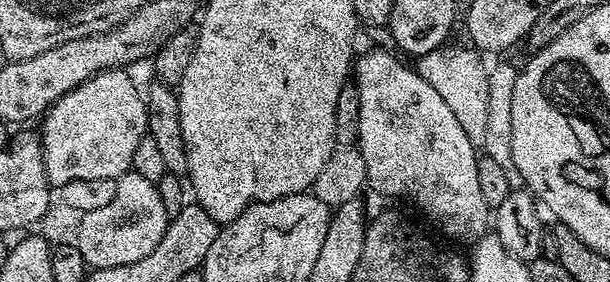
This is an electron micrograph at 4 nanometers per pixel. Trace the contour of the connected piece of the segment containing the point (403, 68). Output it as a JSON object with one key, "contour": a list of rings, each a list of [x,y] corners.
{"contour":[[[368,50],[361,58],[359,55],[355,59],[354,85],[358,88],[359,98],[358,132],[360,137],[358,149],[362,152],[362,160],[366,160],[367,189],[373,190],[376,194],[381,194],[384,198],[405,198],[406,201],[413,202],[422,213],[428,214],[429,220],[434,225],[441,226],[450,237],[457,238],[460,242],[469,242],[469,244],[479,242],[490,230],[490,207],[482,196],[481,186],[478,185],[478,150],[470,140],[470,136],[466,136],[466,132],[462,132],[462,124],[458,124],[454,112],[450,112],[449,106],[442,101],[442,96],[438,96],[438,92],[434,92],[434,88],[430,88],[430,84],[426,84],[426,80],[422,80],[422,76],[418,76],[416,69],[409,63],[407,66],[406,63],[399,62],[388,50]]]}

